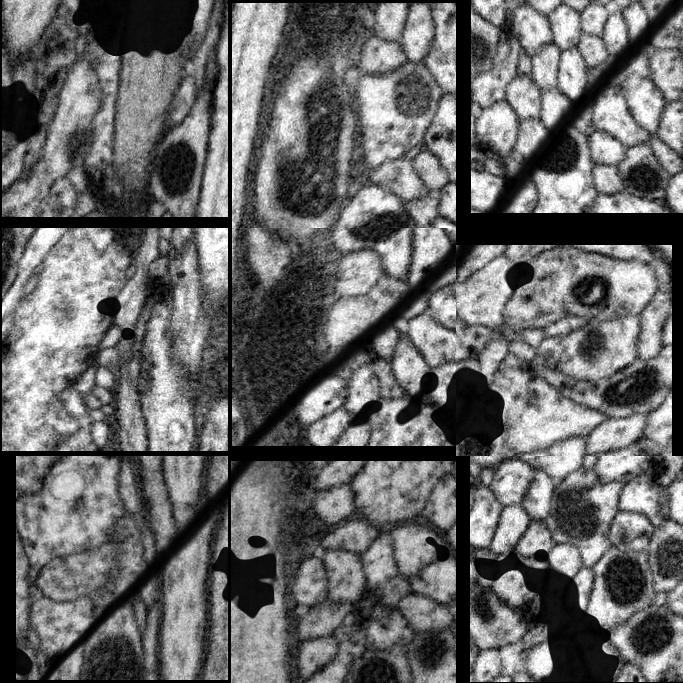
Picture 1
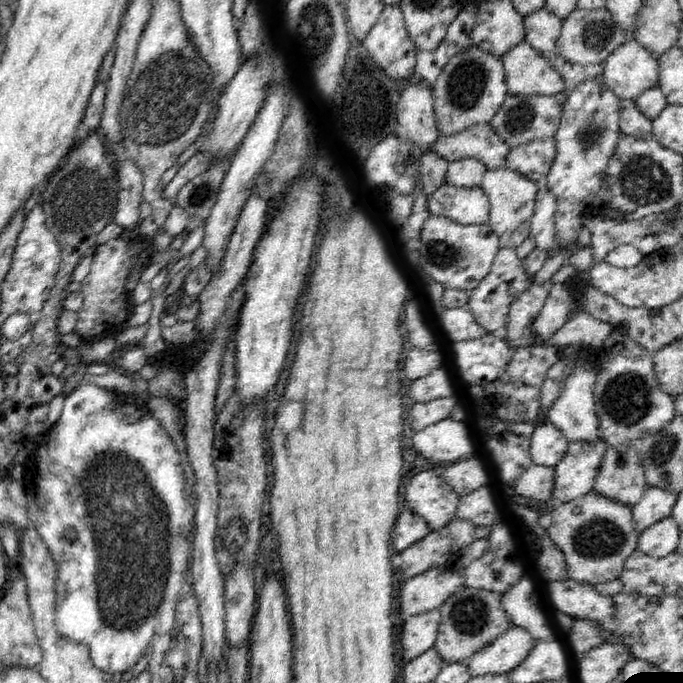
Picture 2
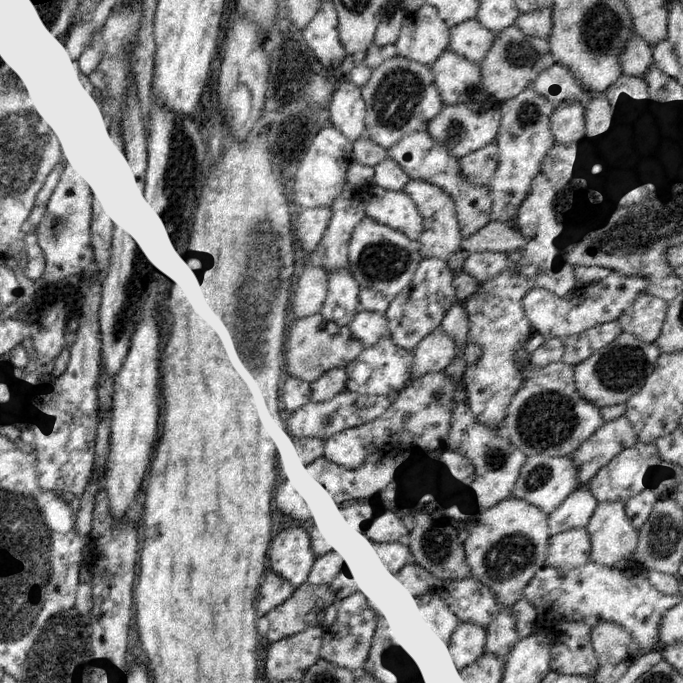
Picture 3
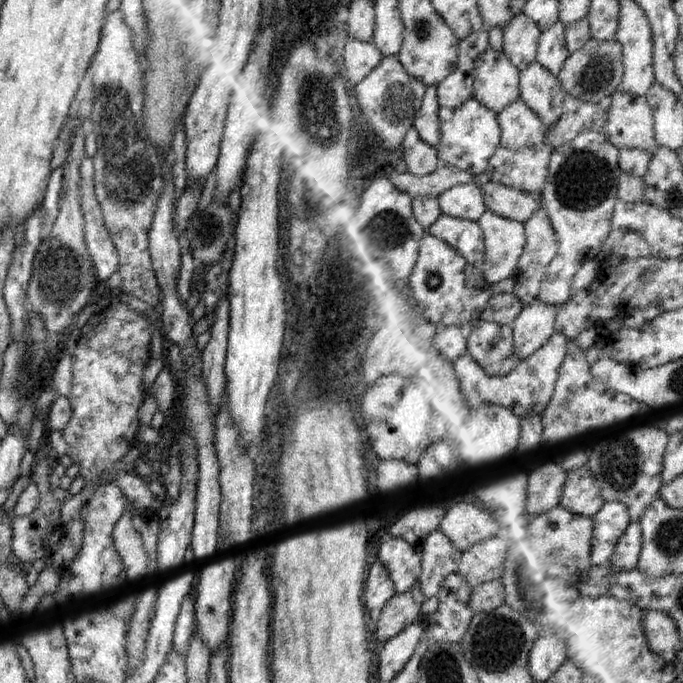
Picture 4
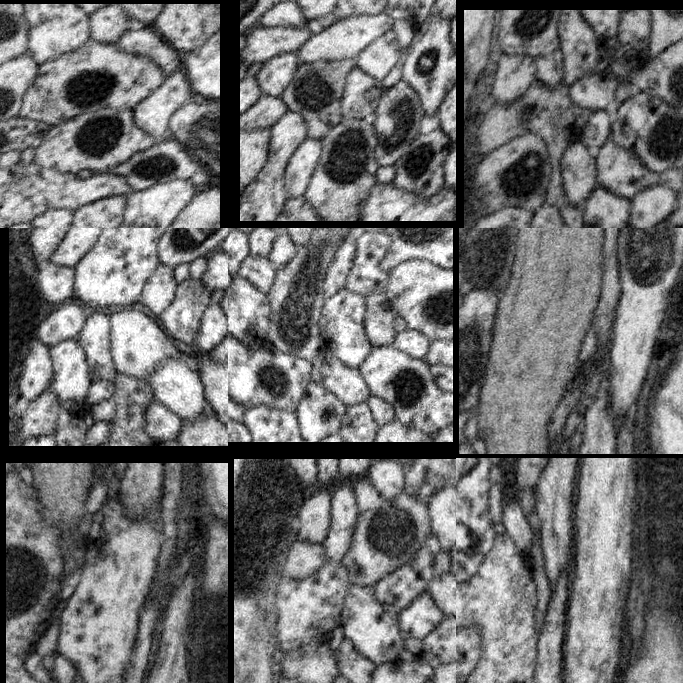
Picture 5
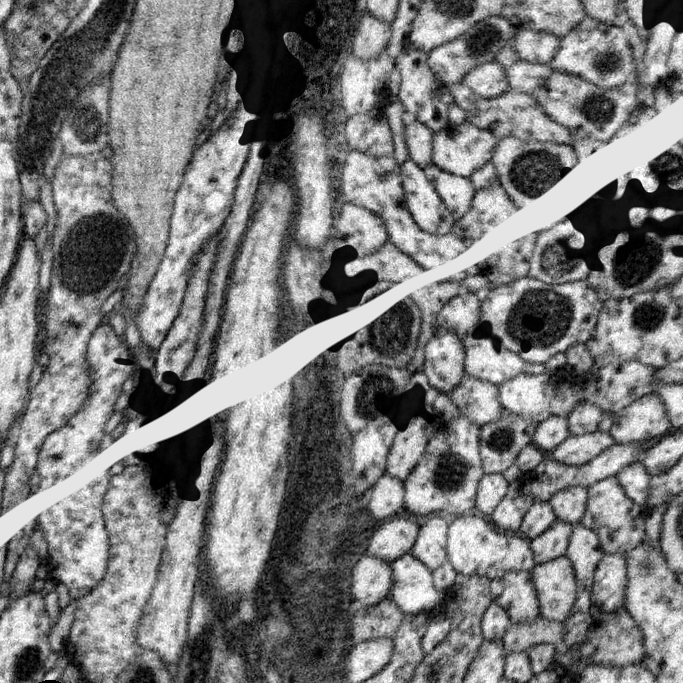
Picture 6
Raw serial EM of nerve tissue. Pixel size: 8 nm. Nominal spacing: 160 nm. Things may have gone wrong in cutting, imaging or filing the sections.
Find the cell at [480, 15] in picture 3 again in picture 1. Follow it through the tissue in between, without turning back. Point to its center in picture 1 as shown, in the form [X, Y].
[573, 68]

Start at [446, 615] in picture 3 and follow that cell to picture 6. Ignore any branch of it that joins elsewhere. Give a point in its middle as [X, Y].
[488, 669]

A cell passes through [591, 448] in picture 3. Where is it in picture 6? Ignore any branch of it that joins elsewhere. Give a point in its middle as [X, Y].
[617, 521]

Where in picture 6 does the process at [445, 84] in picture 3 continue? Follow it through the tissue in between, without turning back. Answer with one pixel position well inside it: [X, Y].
[517, 115]

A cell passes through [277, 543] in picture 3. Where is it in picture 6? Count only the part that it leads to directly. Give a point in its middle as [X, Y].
[414, 590]

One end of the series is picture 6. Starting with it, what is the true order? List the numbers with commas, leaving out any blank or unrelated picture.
6, 5, 1, 4, 2, 3

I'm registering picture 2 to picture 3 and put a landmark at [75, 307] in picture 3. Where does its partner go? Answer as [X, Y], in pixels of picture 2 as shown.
[201, 258]

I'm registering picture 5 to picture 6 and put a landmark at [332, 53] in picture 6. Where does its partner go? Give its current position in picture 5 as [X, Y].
[253, 592]

